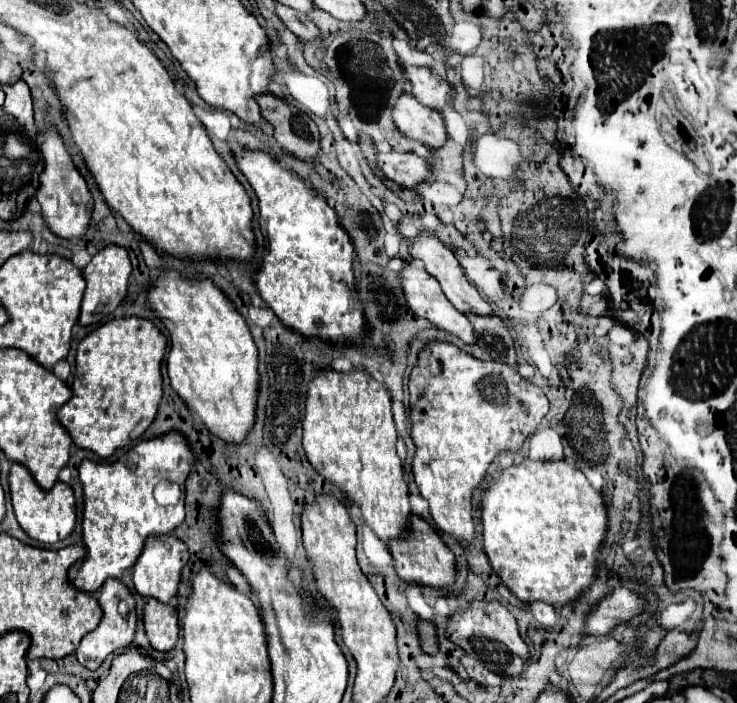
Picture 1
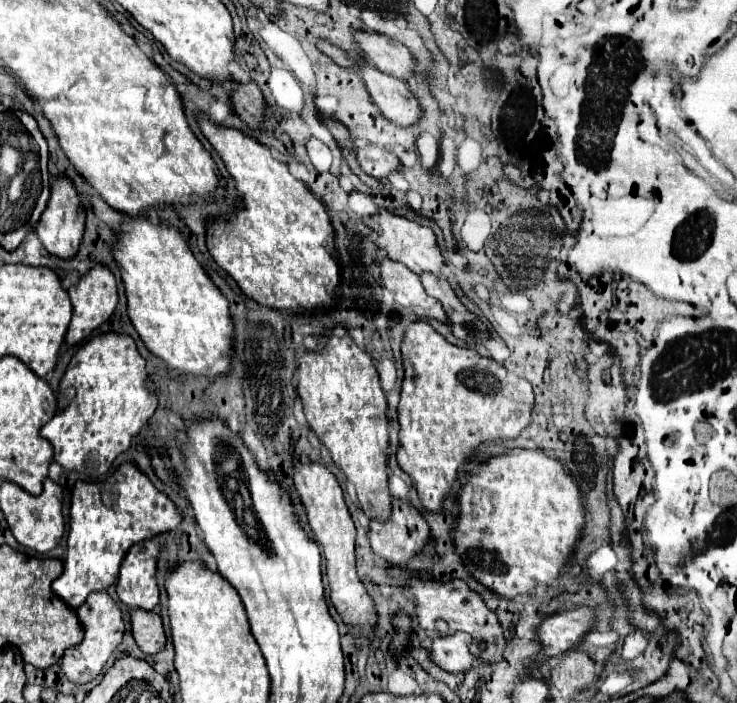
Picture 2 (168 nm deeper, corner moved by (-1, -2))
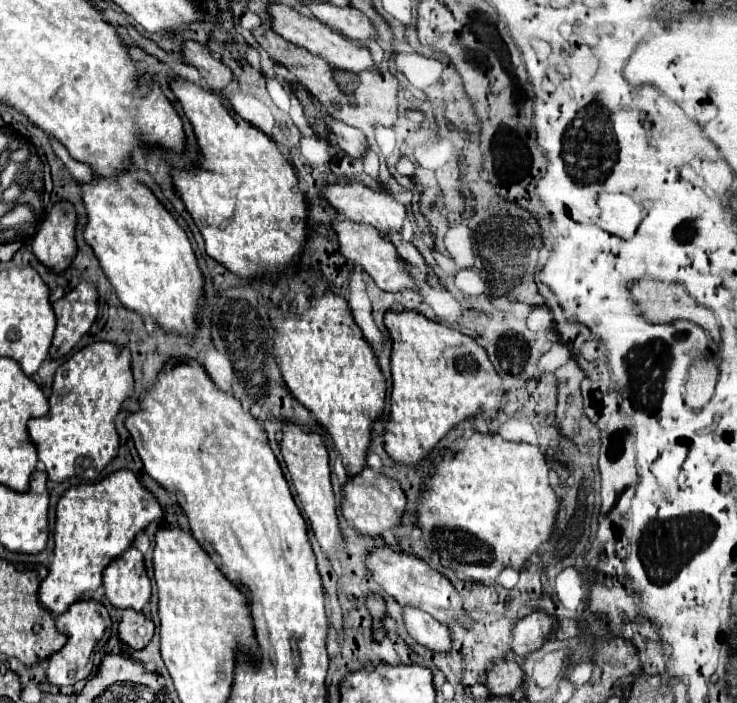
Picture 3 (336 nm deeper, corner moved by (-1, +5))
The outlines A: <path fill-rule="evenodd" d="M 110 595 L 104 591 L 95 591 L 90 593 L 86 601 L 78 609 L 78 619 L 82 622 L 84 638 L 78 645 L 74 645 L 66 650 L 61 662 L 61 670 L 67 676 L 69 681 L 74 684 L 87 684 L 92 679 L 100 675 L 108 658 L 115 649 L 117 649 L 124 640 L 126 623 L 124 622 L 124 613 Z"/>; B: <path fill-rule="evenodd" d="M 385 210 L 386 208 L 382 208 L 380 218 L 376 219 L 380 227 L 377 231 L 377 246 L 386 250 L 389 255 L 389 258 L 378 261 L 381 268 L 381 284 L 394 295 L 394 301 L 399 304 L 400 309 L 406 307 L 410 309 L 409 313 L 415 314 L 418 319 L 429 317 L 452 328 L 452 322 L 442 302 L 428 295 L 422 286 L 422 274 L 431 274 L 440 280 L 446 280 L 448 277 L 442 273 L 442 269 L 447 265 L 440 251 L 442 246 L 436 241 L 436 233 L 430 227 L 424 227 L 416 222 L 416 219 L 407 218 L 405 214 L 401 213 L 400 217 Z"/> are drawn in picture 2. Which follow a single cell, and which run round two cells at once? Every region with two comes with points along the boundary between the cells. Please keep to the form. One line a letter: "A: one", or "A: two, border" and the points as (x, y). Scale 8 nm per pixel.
A: one
B: two, border (388, 258), (402, 262), (420, 276)

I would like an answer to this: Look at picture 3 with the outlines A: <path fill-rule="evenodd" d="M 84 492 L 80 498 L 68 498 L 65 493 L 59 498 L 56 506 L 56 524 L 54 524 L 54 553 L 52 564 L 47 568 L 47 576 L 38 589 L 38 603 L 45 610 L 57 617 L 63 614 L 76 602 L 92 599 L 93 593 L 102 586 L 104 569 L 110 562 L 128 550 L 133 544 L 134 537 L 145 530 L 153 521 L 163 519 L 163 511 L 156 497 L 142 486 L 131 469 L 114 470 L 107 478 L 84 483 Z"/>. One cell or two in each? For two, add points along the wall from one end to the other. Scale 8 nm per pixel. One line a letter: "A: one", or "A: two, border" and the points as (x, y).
A: one

